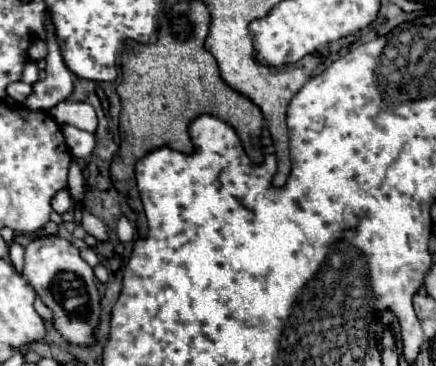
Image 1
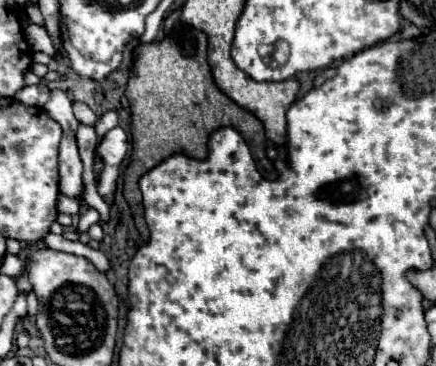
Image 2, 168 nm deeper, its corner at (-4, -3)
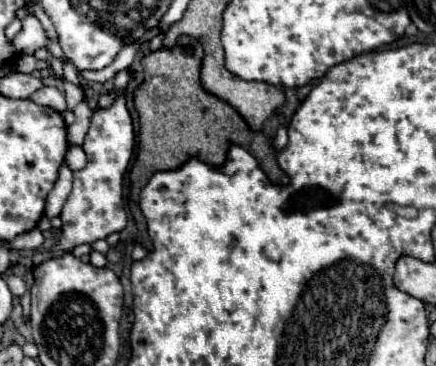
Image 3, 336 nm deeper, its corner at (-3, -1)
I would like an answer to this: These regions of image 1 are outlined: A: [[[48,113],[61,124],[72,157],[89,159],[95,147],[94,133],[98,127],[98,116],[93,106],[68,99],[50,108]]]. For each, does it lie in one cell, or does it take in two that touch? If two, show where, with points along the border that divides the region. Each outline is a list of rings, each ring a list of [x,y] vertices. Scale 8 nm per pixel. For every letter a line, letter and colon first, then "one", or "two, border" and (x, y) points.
A: two, border (61, 124), (68, 122), (93, 134)

